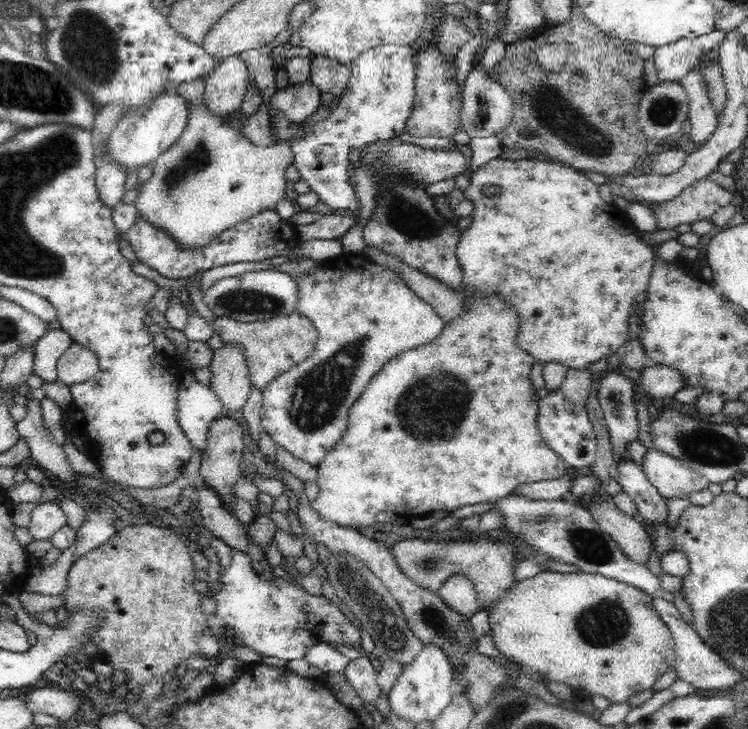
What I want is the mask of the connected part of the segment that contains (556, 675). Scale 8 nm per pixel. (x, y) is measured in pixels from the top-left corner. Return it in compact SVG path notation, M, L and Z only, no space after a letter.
M575 570L573 572L546 572L540 571L531 578L521 581L514 581L504 592L499 596L487 612L488 625L492 636L492 646L498 650L504 660L513 663L517 666L522 666L528 672L536 672L542 678L542 684L550 682L562 683L570 687L574 692L582 690L588 698L592 699L593 696L602 696L606 698L609 704L624 704L629 703L632 696L636 696L638 692L644 690L652 690L655 688L660 676L664 676L669 668L674 667L675 652L673 638L671 632L663 620L656 614L652 608L650 597L639 588L632 585L621 583L620 581L610 579L608 577L585 573Z

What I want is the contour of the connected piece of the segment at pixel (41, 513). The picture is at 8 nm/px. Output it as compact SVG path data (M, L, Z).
M38 503L31 511L28 532L36 540L51 539L54 532L67 525L65 514L56 503Z

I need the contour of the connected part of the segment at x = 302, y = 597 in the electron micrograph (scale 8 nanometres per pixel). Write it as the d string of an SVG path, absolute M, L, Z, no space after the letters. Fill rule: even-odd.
M237 550L233 554L232 564L229 569L221 576L220 583L210 588L217 592L217 613L214 615L214 621L222 628L234 627L236 636L240 637L245 646L255 650L261 656L270 656L270 658L284 658L284 660L298 660L305 655L306 650L314 644L321 642L340 642L342 639L348 642L351 648L368 645L364 640L364 634L350 623L346 617L343 617L336 605L333 605L328 599L320 599L314 595L306 595L300 592L288 581L275 577L274 580L262 580L254 572L252 559L248 551Z

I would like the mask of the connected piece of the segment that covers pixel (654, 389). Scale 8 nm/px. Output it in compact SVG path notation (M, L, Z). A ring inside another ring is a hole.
M652 365L639 372L636 386L649 399L660 400L672 397L675 392L684 388L685 384L677 370Z

